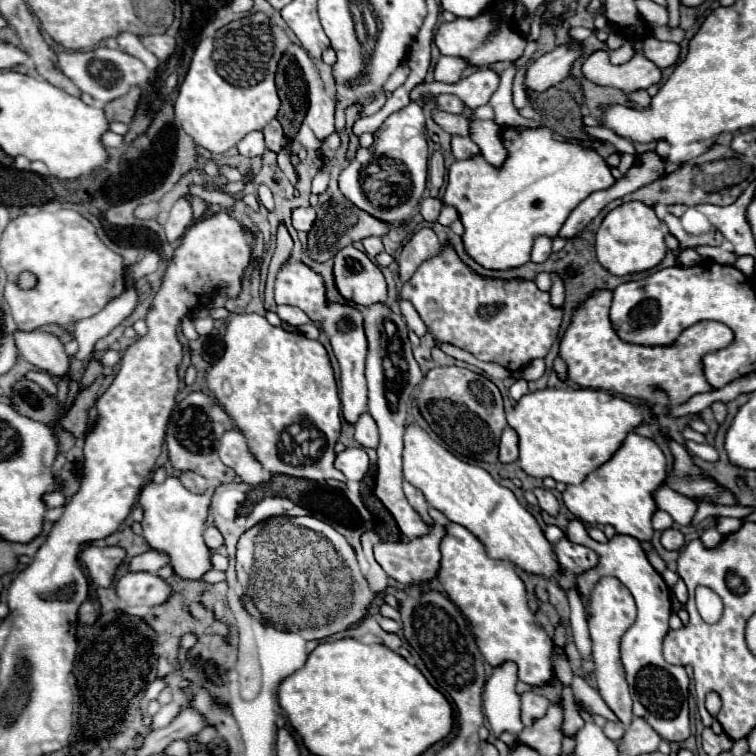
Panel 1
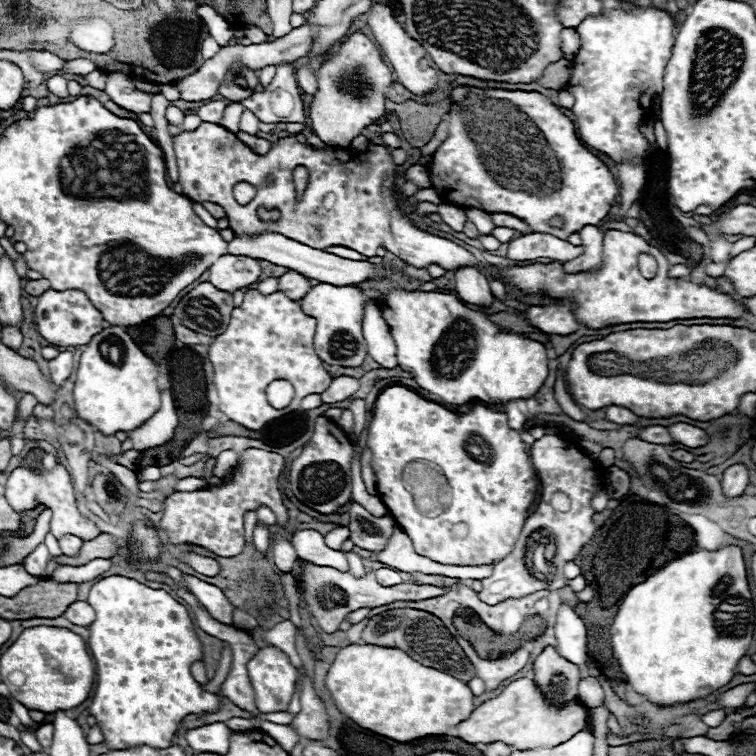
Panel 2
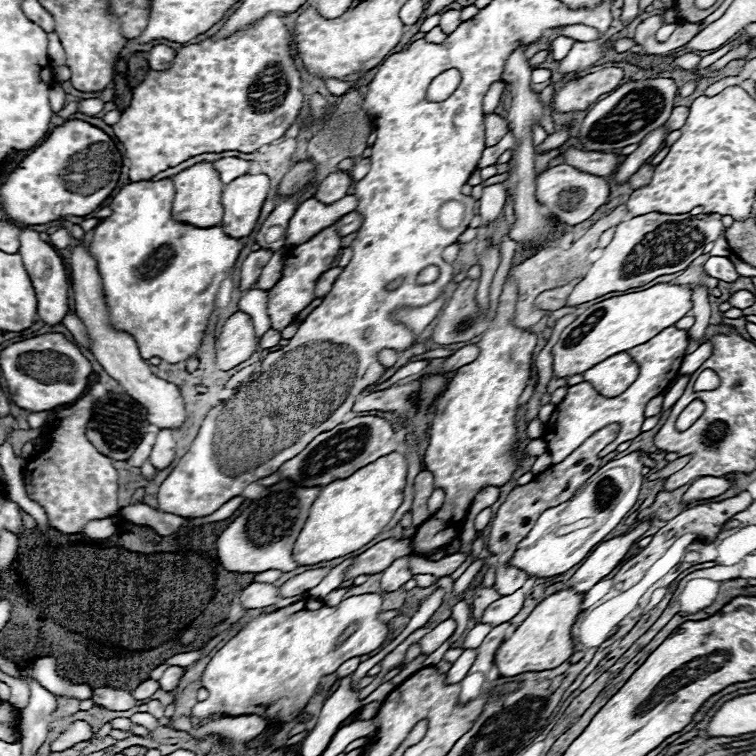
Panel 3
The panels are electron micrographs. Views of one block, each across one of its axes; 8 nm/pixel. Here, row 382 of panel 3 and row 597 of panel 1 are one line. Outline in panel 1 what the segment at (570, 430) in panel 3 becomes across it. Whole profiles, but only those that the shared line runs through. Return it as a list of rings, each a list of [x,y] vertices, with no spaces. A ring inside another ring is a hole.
[[[580,520],[570,522],[566,530],[566,538],[572,544],[582,544],[582,546],[592,548],[600,556],[598,566],[584,572],[576,582],[584,608],[590,602],[592,588],[604,576],[618,578],[630,590],[636,602],[636,622],[620,638],[620,662],[626,672],[630,696],[634,702],[634,714],[644,718],[664,740],[684,742],[690,736],[690,722],[688,722],[688,682],[690,680],[682,666],[670,666],[662,656],[662,642],[664,642],[664,636],[668,634],[668,618],[670,618],[670,590],[662,586],[660,582],[652,580],[650,572],[656,572],[656,570],[650,566],[640,542],[636,542],[634,538],[614,536],[606,544],[600,544],[600,542],[594,542],[586,534]]]

